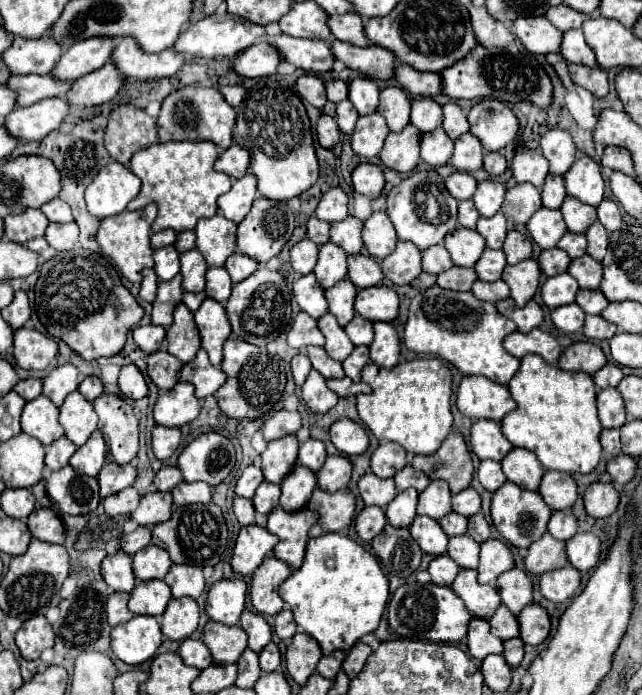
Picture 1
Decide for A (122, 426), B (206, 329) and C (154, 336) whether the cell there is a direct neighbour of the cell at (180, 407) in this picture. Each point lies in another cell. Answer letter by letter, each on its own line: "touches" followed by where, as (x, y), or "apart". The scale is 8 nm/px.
A: apart
B: apart
C: apart

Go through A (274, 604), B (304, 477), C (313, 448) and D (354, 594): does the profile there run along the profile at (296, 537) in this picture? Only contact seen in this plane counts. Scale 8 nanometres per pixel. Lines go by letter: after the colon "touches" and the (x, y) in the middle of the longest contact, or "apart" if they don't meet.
A: touches (282, 561)
B: touches (291, 511)
C: apart
D: touches (304, 555)

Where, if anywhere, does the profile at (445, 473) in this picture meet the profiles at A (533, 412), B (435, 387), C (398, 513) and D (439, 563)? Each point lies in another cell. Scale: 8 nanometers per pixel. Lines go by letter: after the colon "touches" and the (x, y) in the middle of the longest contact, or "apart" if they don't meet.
A: apart
B: touches (435, 451)
C: apart
D: apart

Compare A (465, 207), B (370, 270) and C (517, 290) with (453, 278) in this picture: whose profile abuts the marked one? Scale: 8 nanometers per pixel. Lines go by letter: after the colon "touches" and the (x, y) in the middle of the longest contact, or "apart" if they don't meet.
A: apart
B: apart
C: apart

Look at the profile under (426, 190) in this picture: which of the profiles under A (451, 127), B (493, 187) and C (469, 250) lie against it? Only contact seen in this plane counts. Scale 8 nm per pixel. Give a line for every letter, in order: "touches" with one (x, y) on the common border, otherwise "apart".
A: apart
B: apart
C: touches (449, 233)

